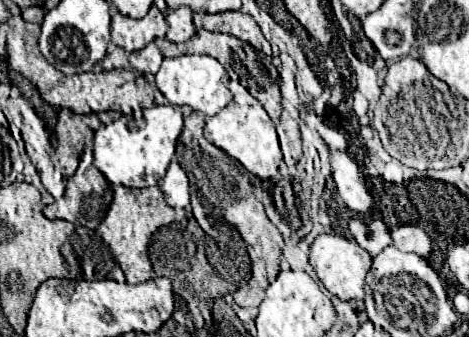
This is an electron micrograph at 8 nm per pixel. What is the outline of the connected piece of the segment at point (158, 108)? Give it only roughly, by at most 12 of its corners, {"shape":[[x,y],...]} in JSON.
{"shape":[[173,105],[103,125],[93,165],[115,185],[157,185],[183,115]]}

